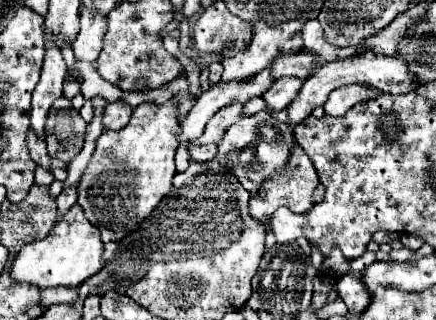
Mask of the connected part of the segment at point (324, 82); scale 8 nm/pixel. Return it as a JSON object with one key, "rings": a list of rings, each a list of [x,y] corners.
{"rings":[[[362,53],[358,57],[348,57],[348,59],[338,59],[334,63],[322,63],[316,67],[316,71],[306,79],[304,87],[300,89],[298,97],[286,107],[288,111],[288,129],[296,129],[296,125],[300,125],[310,113],[314,107],[318,105],[324,105],[328,101],[328,95],[342,87],[342,85],[350,85],[350,83],[360,83],[364,87],[376,87],[384,93],[392,93],[392,95],[398,95],[398,93],[410,93],[414,89],[418,89],[420,81],[416,79],[414,73],[410,73],[410,69],[406,67],[406,61],[398,59],[398,57],[378,57],[374,53]]]}

